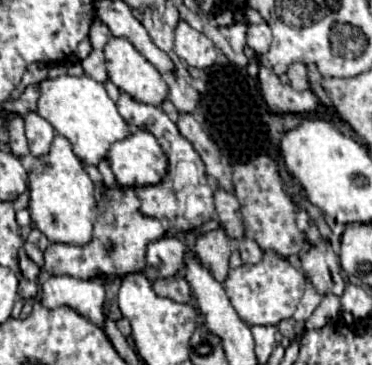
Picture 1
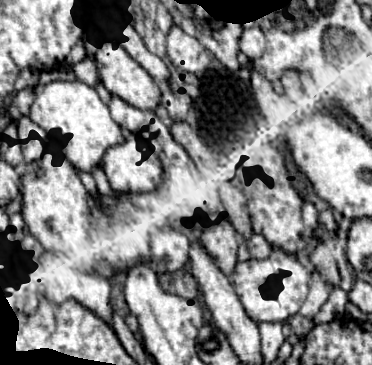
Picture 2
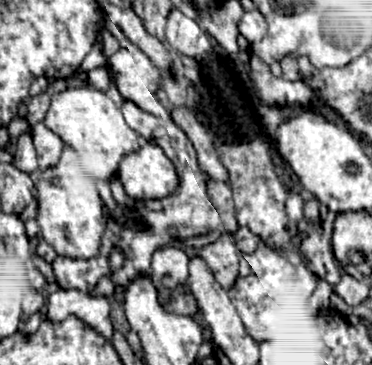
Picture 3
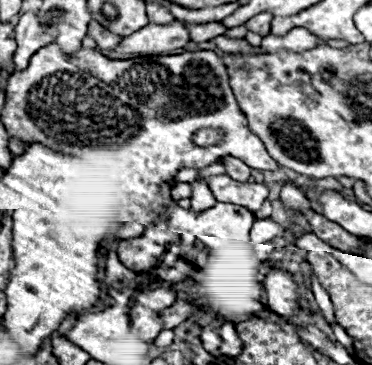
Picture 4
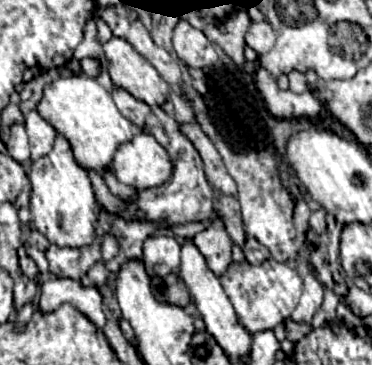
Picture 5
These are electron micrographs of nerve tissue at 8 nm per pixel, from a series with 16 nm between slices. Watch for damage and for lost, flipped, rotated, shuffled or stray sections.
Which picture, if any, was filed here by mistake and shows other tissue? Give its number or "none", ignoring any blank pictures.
4

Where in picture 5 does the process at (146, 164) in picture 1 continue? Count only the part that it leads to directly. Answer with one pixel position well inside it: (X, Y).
(143, 163)

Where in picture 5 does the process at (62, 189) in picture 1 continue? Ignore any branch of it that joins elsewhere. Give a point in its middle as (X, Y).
(63, 204)

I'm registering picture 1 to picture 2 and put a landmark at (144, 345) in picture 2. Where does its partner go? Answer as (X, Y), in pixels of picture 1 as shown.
(137, 350)

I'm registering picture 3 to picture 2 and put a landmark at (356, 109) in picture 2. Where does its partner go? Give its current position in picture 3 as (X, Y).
(342, 103)

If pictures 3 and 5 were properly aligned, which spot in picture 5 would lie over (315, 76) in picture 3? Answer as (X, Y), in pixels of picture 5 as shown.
(322, 88)

